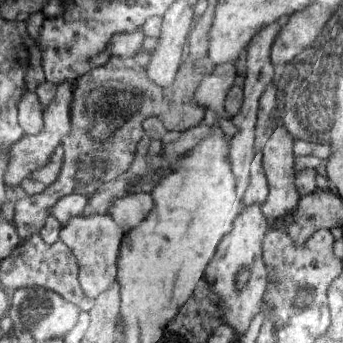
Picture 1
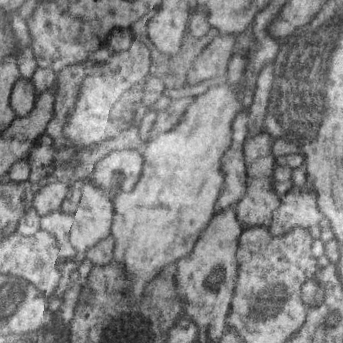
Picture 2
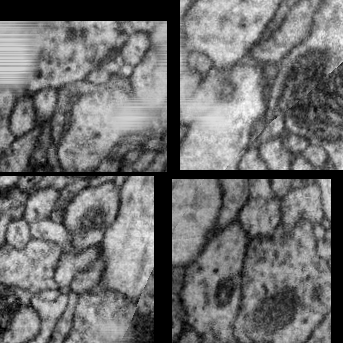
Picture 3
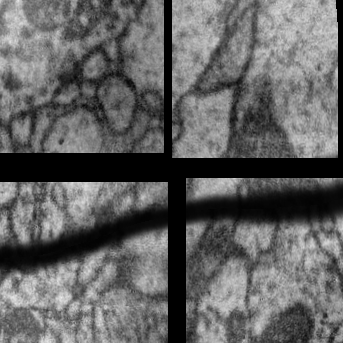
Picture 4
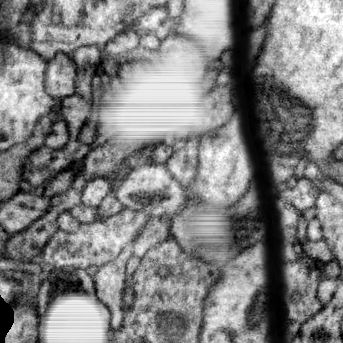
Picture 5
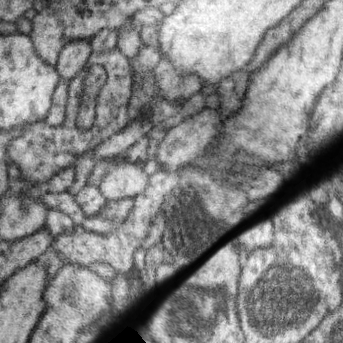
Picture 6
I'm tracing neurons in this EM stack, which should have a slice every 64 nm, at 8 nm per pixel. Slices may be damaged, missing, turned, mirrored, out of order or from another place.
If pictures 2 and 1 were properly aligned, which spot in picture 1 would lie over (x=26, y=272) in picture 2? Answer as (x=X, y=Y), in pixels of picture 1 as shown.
(x=46, y=284)

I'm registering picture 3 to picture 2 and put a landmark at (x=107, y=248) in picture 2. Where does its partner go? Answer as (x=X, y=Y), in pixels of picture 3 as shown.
(x=92, y=285)

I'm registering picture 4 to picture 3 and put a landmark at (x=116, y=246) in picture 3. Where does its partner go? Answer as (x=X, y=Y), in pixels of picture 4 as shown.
(x=124, y=256)

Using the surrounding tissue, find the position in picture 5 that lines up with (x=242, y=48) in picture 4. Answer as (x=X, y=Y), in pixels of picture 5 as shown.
(x=263, y=8)

